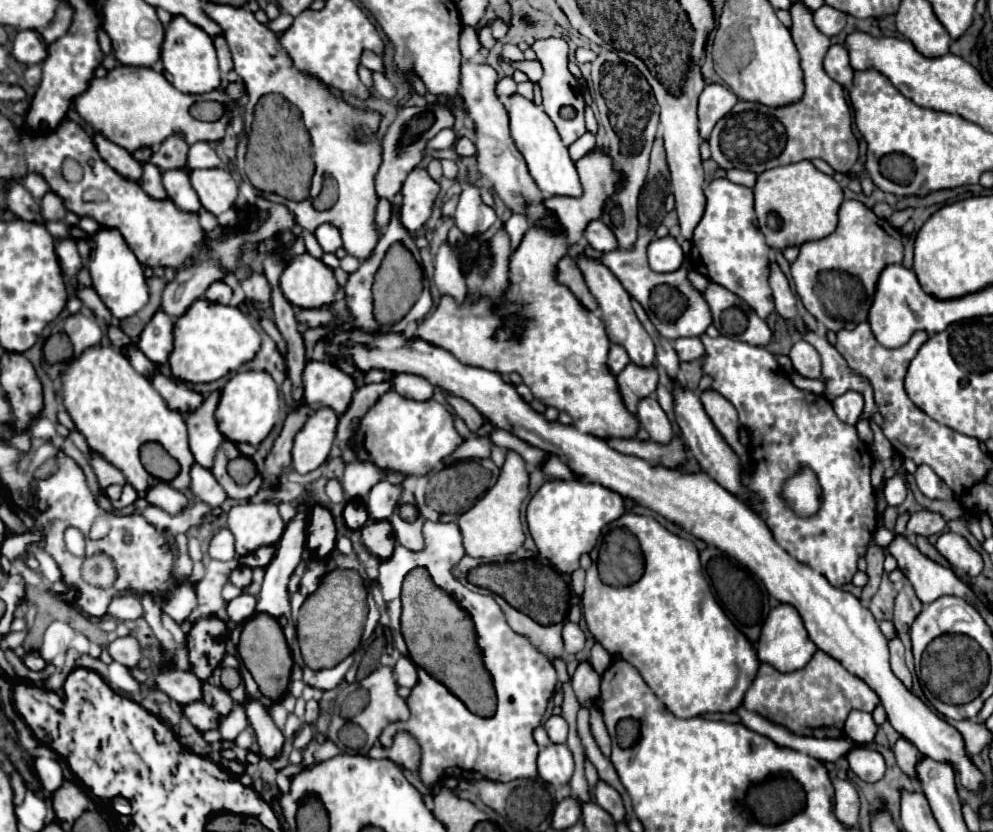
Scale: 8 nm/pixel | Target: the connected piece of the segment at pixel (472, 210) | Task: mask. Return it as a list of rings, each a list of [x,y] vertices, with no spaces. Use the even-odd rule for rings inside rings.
[[[466,185],[466,189],[460,193],[460,201],[458,201],[458,207],[454,213],[456,227],[464,235],[472,237],[472,235],[484,233],[488,227],[492,227],[496,219],[498,219],[496,211],[482,203],[480,189],[476,185]]]

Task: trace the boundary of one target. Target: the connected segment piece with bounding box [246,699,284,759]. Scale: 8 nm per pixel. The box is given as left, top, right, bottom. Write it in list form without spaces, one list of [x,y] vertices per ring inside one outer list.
[[[248,699],[246,715],[248,715],[250,725],[256,731],[256,739],[258,739],[258,745],[260,745],[260,755],[266,757],[266,759],[280,757],[282,747],[284,747],[284,735],[274,725],[270,713],[258,701]]]

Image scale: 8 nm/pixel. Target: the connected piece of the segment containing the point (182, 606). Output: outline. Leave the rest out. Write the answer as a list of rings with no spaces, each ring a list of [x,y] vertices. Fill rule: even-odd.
[[[178,583],[176,589],[172,589],[172,597],[168,597],[168,601],[160,601],[160,597],[156,597],[156,601],[164,613],[168,613],[178,625],[182,625],[190,611],[196,607],[196,585]]]

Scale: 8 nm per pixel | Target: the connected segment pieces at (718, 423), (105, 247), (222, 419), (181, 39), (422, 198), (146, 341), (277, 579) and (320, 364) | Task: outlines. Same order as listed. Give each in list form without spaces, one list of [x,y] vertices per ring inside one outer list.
[[[710,389],[704,391],[700,395],[700,401],[708,413],[708,417],[712,419],[714,427],[718,429],[718,433],[724,437],[724,441],[732,447],[732,451],[742,457],[746,455],[746,447],[740,443],[738,439],[738,429],[740,429],[740,423],[738,423],[738,413],[734,409],[732,403],[728,403],[724,397],[720,397],[718,393],[712,393]]]
[[[102,227],[98,233],[90,239],[90,261],[88,269],[92,275],[92,287],[104,301],[104,305],[110,309],[110,313],[118,319],[132,317],[148,303],[148,285],[144,277],[144,269],[132,249],[126,245],[122,233],[118,229],[106,229]]]
[[[244,371],[244,373],[236,373],[222,389],[220,403],[216,409],[216,421],[226,439],[234,443],[258,445],[272,431],[278,409],[280,409],[278,387],[270,377],[270,373]]]
[[[176,15],[164,31],[164,41],[162,41],[160,49],[162,49],[160,59],[162,59],[164,75],[170,77],[168,81],[172,81],[172,85],[178,91],[200,95],[200,93],[208,93],[208,91],[220,87],[220,69],[218,69],[212,37],[198,25]]]
[[[412,169],[402,189],[400,221],[408,231],[420,229],[432,215],[434,201],[438,197],[438,181],[434,181],[426,169]]]
[[[162,309],[144,327],[144,331],[142,331],[140,339],[138,339],[138,347],[142,349],[142,353],[152,363],[164,365],[168,361],[170,351],[172,351],[172,343],[174,343],[172,329],[174,329],[174,323]]]
[[[304,503],[304,505],[298,507],[298,515],[296,515],[296,519],[294,519],[292,523],[286,525],[284,537],[278,541],[274,559],[264,567],[264,569],[266,569],[266,575],[264,575],[264,583],[262,583],[260,595],[258,595],[256,613],[268,613],[268,615],[272,615],[274,619],[280,619],[280,617],[290,619],[290,593],[288,593],[288,581],[290,581],[290,575],[294,573],[294,569],[298,567],[298,563],[302,561],[302,555],[304,555],[306,515],[308,515],[308,505]]]
[[[310,361],[302,373],[304,403],[310,407],[332,407],[338,415],[344,415],[356,391],[352,381],[352,377],[328,361]]]

